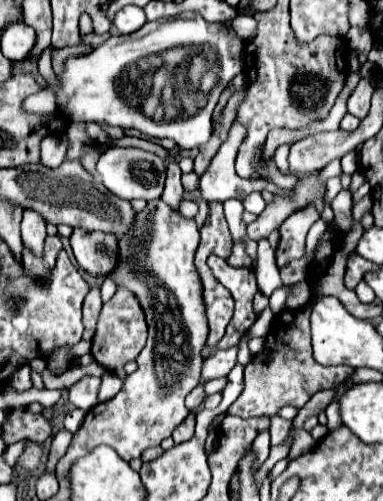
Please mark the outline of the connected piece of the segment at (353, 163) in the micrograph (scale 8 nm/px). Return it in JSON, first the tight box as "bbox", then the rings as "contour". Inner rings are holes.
{"bbox":[341,151,359,175],"contour":[[[351,151],[341,159],[342,172],[352,175],[359,169],[359,156],[357,151]]]}

